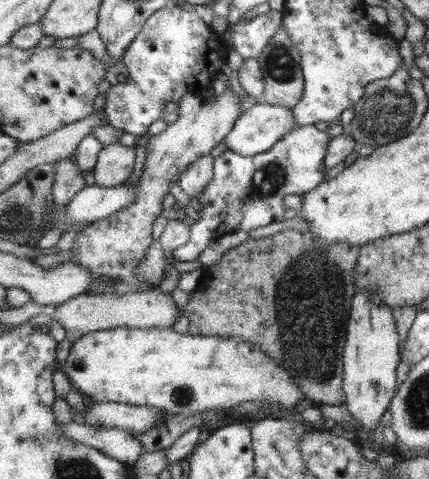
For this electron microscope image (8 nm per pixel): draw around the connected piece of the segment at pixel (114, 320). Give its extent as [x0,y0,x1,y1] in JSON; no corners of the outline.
[54,289,180,343]

